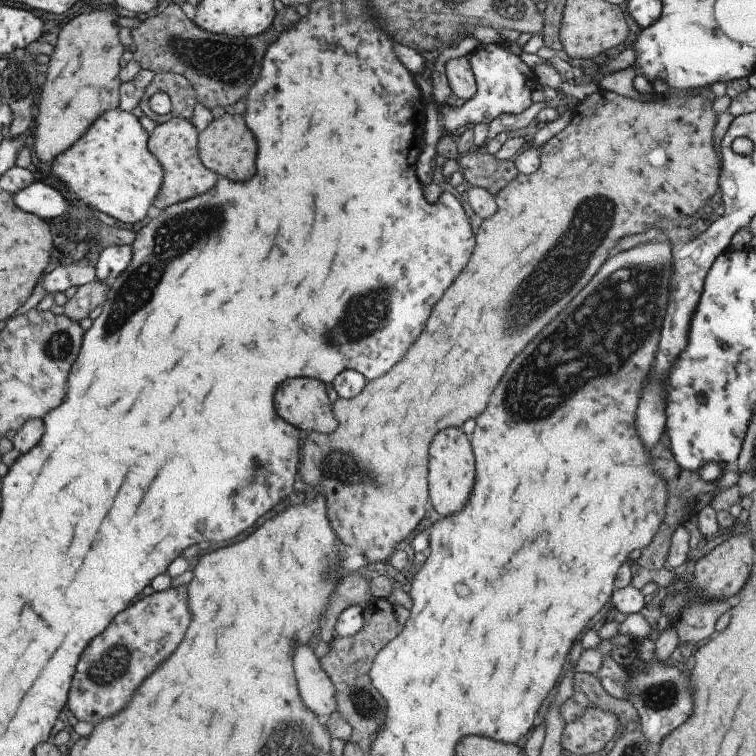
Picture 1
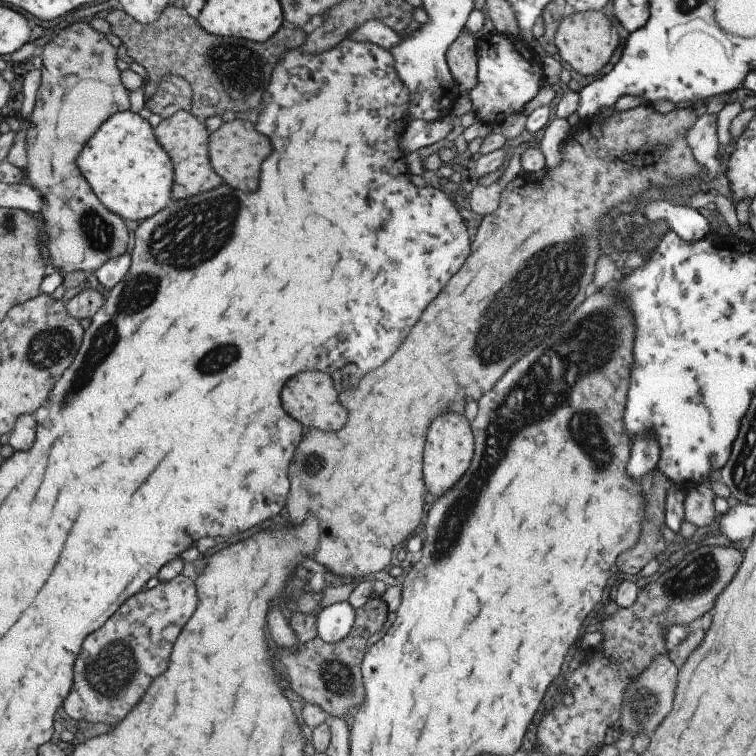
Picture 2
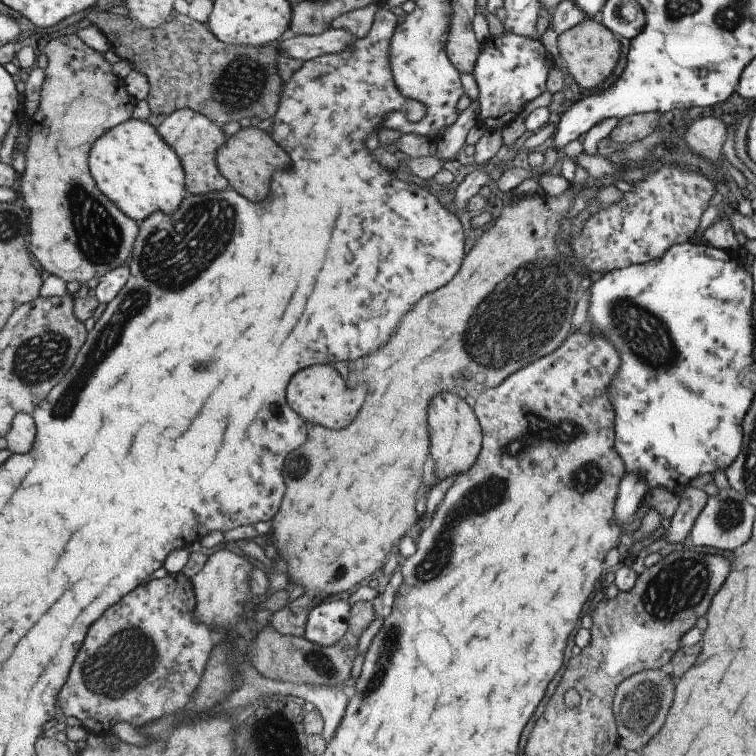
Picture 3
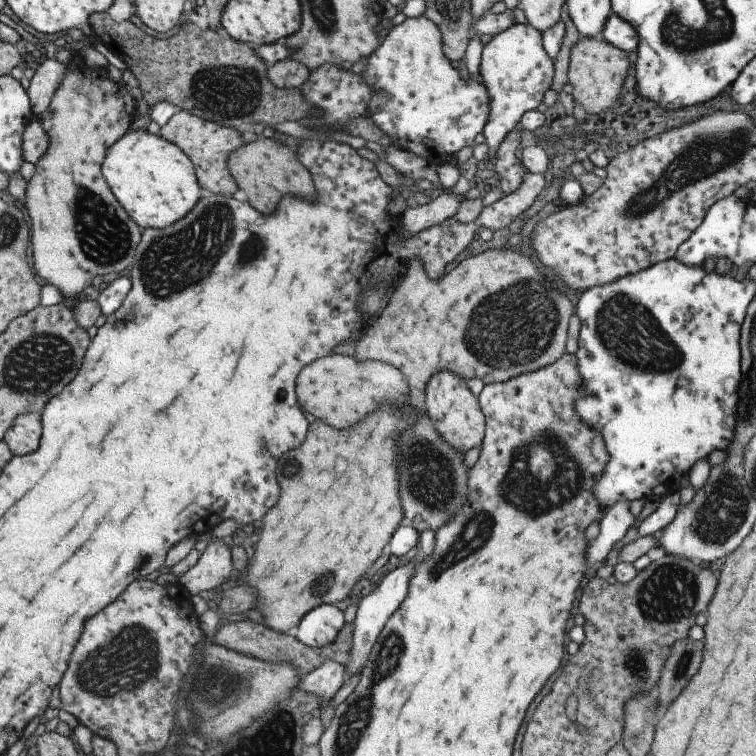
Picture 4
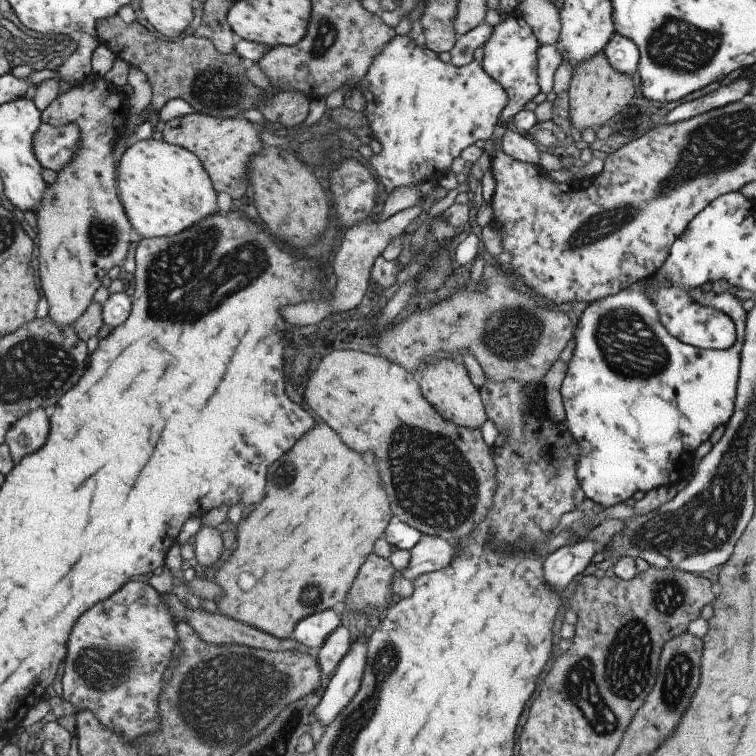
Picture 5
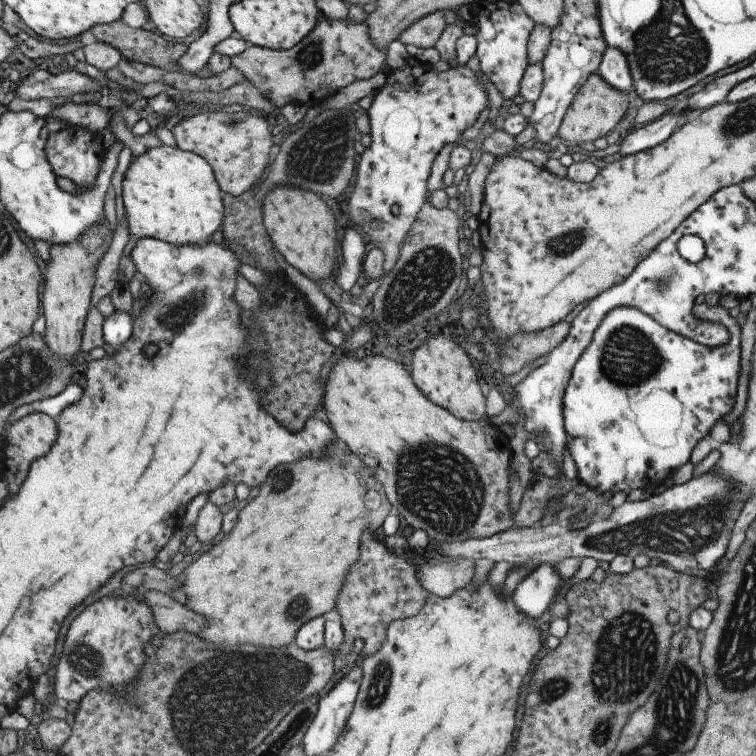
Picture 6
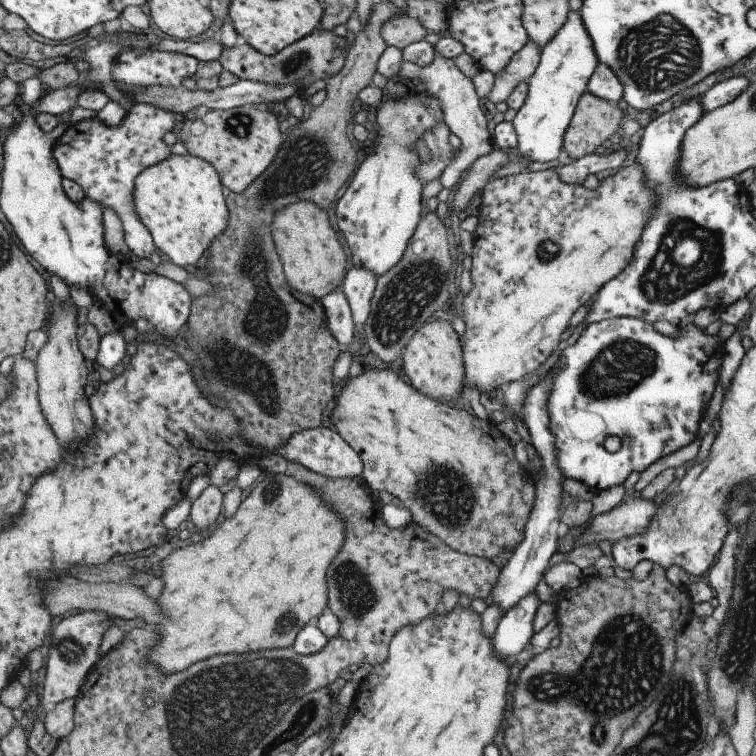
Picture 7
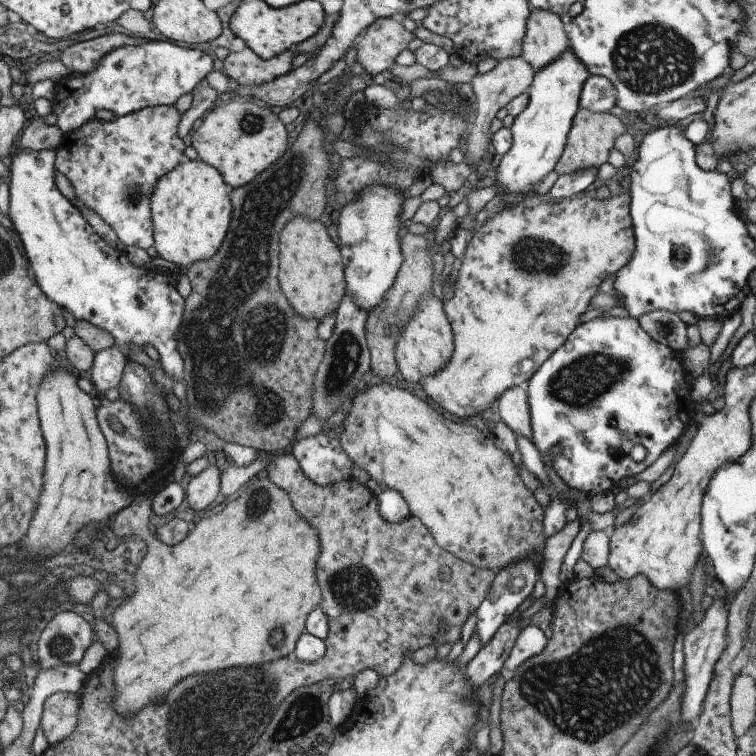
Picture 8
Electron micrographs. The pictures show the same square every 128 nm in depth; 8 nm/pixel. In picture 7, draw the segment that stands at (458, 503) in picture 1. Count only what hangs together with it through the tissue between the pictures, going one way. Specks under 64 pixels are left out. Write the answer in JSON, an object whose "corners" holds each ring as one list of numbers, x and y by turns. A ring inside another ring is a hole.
{"corners":[[437,319,420,326,404,346,401,362,403,374,409,378,411,386,430,399,451,402,462,394,464,378,461,344,450,322]]}

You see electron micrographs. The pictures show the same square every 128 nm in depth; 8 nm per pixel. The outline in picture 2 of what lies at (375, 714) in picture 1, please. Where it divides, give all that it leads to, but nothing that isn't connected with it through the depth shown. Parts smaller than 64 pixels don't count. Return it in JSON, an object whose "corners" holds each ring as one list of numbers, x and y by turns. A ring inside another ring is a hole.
{"corners":[[373,596,361,607,354,610,355,622,353,623,352,629,345,635,345,638,334,643,326,643,319,637,315,637,307,642,299,643,298,650,295,653,291,653,288,649,287,652,283,650,281,662,283,662,285,674,287,674,287,678,285,679,289,682,291,689,306,703,320,706,326,712,327,716,343,719,343,716,349,714,349,712,353,716,366,695,362,683,360,662,368,648,367,640,381,629,383,623,387,620,387,613,385,602,378,596]]}

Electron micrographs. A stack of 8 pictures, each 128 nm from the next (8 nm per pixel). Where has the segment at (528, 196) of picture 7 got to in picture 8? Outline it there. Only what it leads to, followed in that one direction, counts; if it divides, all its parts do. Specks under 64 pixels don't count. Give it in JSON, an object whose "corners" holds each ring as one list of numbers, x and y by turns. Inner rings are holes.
{"corners":[[624,178,623,184,622,193,611,193,608,198,602,200,595,199,593,196,589,197,587,193,578,193,577,196,555,200,549,198,547,194,538,195,531,192,528,195,523,195,516,203,511,205,503,206,503,204,499,204,499,210,492,216,489,216,477,228,471,239,466,242,464,258,459,266,459,279,453,298,442,306,452,330,454,349,445,368,439,368,437,373,431,373,429,377,421,377,419,382,423,390,427,392,427,396,433,402,437,402,439,408,453,412,453,416,459,419,473,417,476,414,482,413,484,409,491,407,493,402,497,401,505,390,526,384,534,371,565,342,567,336,579,324,577,322,579,316,588,309,587,304,589,304,593,295,598,291,599,284,601,285,605,276,607,274,615,274,621,266,627,264,627,260,633,254,635,237,629,216,629,190,626,189]]}

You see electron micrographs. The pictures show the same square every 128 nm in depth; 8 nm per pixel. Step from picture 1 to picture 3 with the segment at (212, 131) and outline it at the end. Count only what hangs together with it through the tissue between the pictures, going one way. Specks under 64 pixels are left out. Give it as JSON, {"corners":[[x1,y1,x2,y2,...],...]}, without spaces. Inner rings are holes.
{"corners":[[251,125,239,127,235,134,227,136,214,154,214,161,221,176,225,177,237,194,245,196,251,202,259,202,261,196,267,194,271,172,275,168,285,168,287,160,287,154,269,138,269,134]]}

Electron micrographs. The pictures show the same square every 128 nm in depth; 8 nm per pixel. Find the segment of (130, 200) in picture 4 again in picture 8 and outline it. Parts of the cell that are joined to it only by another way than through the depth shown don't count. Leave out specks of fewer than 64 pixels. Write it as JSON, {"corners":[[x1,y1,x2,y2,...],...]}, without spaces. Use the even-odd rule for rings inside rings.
{"corners":[[184,159,176,167,160,176,153,185,148,198,152,239,159,257,173,262,177,267,186,269,191,263,210,259,228,233,231,218,230,189,212,166,200,160]]}

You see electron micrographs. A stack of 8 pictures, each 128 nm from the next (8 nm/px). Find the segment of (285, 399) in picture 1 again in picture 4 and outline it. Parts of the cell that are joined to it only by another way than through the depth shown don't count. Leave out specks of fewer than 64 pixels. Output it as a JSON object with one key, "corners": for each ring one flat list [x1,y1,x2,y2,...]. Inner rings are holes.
{"corners":[[331,354,325,358,317,358,305,368,301,368,295,380,295,398,305,412,309,412,323,424,331,428,349,428,385,398,391,398,393,404,399,402,401,406,405,394,403,388,405,388,403,378,395,368,387,364,381,362,357,364,353,358]]}

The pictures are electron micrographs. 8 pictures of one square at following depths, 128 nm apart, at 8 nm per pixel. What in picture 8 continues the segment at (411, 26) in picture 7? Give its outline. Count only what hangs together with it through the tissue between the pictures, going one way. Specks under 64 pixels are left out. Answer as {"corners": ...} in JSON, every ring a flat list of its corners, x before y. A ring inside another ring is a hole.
{"corners":[[395,16,376,18,356,41,355,61,359,61,369,75,381,75,411,42,409,34,412,32,404,29]]}

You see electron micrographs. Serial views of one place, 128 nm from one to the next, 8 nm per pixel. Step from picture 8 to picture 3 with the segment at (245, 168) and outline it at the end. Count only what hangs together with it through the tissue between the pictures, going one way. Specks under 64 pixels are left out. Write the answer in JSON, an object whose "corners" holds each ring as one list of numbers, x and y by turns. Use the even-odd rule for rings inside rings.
{"corners":[[184,108,177,109,163,117,156,131,180,160,184,174,184,190,187,194,203,194,203,192,213,192,213,190,217,192,217,190,223,190,227,186,225,177,221,176,214,161,217,147,224,143,226,136,215,123,191,109]]}

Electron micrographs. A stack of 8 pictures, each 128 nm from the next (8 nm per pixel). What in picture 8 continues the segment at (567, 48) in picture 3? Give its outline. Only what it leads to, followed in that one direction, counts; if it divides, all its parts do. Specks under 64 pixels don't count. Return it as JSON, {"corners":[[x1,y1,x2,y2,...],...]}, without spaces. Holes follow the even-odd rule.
{"corners":[[578,109,573,117,571,128,566,134,565,146,555,163,558,176,577,169,599,167,606,161,607,153,614,146,615,139,627,132,628,128,618,117,607,112,596,113,587,109]]}

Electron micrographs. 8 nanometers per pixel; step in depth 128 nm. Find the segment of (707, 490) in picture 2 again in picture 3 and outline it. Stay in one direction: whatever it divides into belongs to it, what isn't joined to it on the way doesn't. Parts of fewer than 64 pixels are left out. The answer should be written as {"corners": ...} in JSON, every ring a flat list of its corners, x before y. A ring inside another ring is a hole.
{"corners":[[687,486,678,493,678,505,675,514,669,519,669,528,664,539,678,542,690,534,695,517,705,506,708,496,702,490]]}

